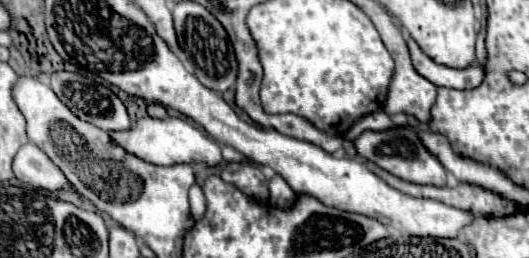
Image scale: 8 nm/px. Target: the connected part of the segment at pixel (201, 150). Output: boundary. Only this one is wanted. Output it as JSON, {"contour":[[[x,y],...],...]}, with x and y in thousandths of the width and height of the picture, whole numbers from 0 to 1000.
{"contour":[[[276,450],[265,457],[253,481],[253,496],[246,496],[246,512],[212,512],[208,527],[216,527],[216,543],[223,543],[223,558],[231,558],[231,574],[238,574],[246,597],[257,597],[261,612],[287,636],[302,636],[302,643],[321,643],[333,628],[348,628],[348,636],[386,628],[393,643],[420,636],[420,566],[397,527],[386,527],[374,496],[367,496],[359,473],[344,457],[302,465]]]}

